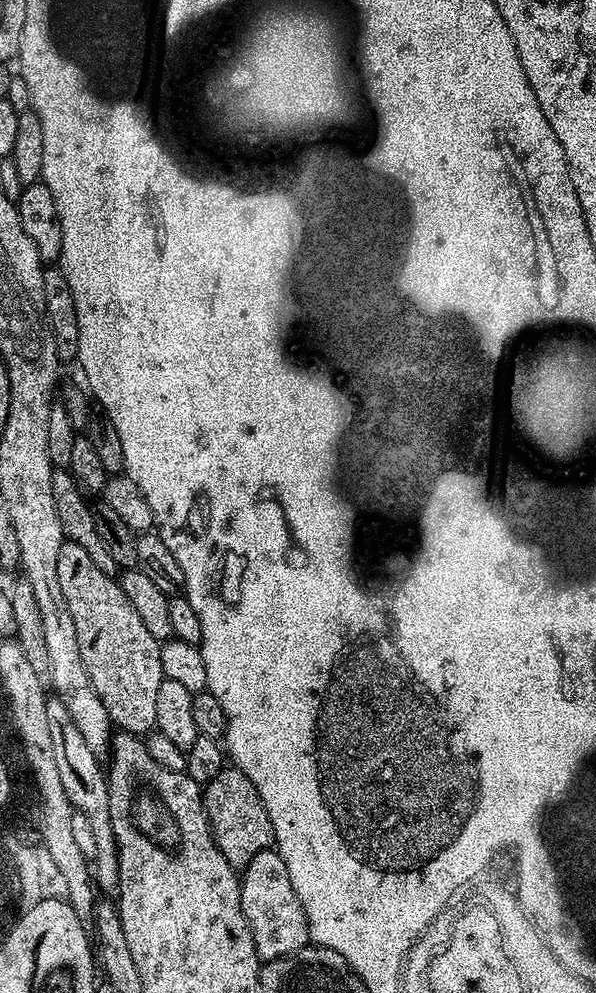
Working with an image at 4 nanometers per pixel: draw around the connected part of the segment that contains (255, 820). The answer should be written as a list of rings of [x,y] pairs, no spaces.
[[[226,766],[218,774],[218,778],[203,785],[202,791],[204,809],[218,850],[222,850],[226,862],[230,862],[233,868],[243,870],[250,858],[254,858],[254,854],[273,847],[272,823],[262,806],[262,798],[254,782],[250,782],[246,774],[242,774],[235,766]]]

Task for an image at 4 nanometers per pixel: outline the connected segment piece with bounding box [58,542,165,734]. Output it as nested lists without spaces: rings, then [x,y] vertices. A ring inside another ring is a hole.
[[[65,542],[62,550],[58,550],[58,583],[62,585],[62,598],[66,598],[70,618],[74,618],[78,650],[82,650],[86,674],[90,674],[90,682],[94,690],[98,690],[98,698],[102,698],[102,706],[106,706],[113,725],[122,732],[147,734],[153,731],[158,718],[158,690],[165,680],[160,657],[161,641],[146,630],[142,618],[138,618],[134,606],[130,606],[130,598],[122,594],[119,583],[98,570],[98,566],[94,566],[94,558],[82,547]]]

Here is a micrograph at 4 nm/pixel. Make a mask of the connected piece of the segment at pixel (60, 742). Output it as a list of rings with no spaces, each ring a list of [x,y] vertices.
[[[55,694],[49,695],[46,702],[46,722],[50,722],[50,739],[54,745],[54,759],[58,766],[58,774],[62,777],[62,790],[66,790],[66,798],[70,798],[73,809],[86,814],[86,818],[90,818],[90,827],[94,830],[95,887],[101,893],[104,891],[104,894],[119,893],[120,875],[118,874],[118,854],[116,853],[114,828],[110,826],[108,777],[102,767],[101,757],[96,756],[90,750],[90,746],[86,746],[86,738],[82,738],[78,726],[74,726],[74,718],[70,718],[70,710],[66,710],[65,704]]]

